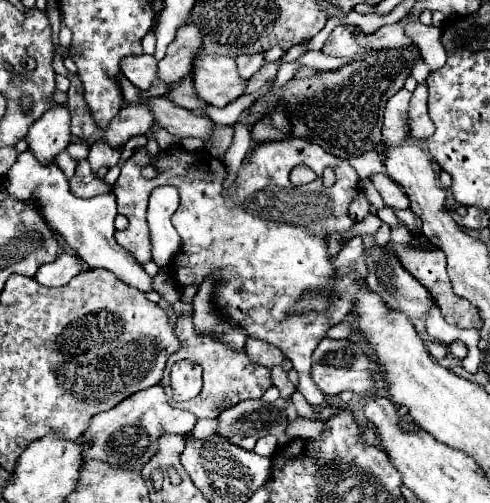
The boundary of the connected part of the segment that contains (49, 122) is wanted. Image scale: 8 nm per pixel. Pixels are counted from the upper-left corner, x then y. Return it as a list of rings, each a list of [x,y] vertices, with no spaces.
[[[55,106],[45,112],[25,136],[29,150],[41,164],[55,162],[71,140],[71,116],[67,106]]]

